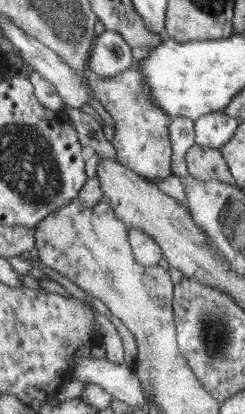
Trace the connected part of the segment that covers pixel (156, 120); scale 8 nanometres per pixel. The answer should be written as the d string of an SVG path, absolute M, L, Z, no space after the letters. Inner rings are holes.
M130 65L123 73L110 78L98 76L91 70L85 71L85 75L95 98L114 119L115 135L110 143L117 161L140 177L146 176L148 181L152 181L152 178L166 180L172 174L170 156L173 142L169 131L172 118L155 105L151 88L141 73L141 66Z

